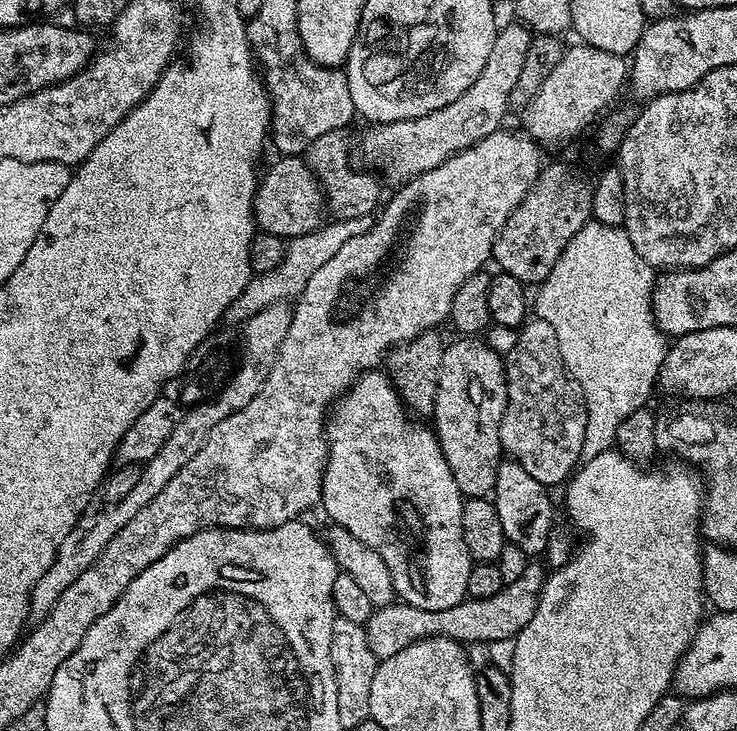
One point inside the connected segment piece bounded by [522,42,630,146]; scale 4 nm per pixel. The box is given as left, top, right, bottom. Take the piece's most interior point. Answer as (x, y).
(587, 79)

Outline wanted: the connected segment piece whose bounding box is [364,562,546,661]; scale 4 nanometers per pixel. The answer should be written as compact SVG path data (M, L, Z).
M529 562L522 575L514 578L512 584L505 584L498 594L490 598L473 600L465 598L458 606L450 606L450 610L418 610L418 606L410 606L403 602L393 602L375 609L367 624L366 642L370 642L370 650L374 650L377 661L394 658L398 650L406 650L419 640L427 636L445 636L451 640L459 640L465 646L471 646L481 640L484 646L490 645L498 639L515 638L520 631L534 618L534 610L538 610L540 595L544 589L546 579L545 565L540 562Z

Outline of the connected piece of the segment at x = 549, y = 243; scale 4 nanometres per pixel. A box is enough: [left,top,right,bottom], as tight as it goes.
[492,164,593,286]

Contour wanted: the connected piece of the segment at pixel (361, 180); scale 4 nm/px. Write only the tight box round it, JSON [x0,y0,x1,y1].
[306,130,381,220]

